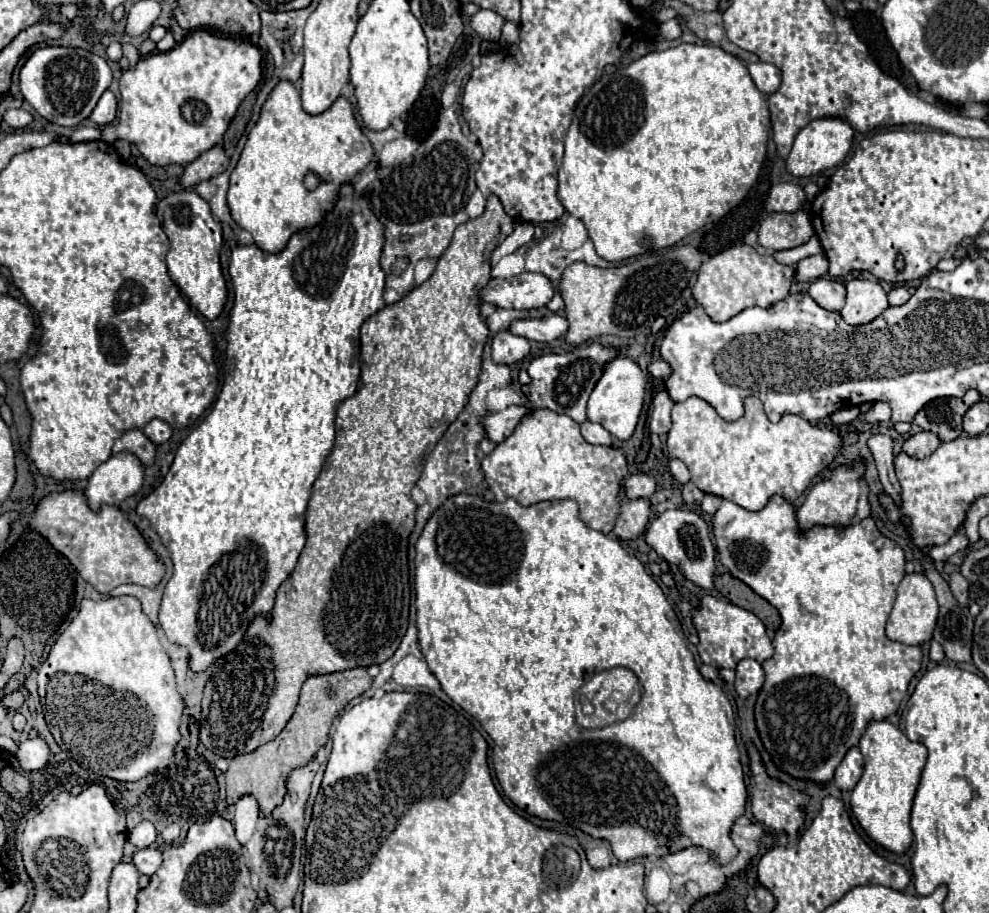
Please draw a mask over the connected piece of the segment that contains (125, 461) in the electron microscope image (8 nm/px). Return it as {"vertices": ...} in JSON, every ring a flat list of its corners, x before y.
{"vertices":[[118,453,104,461,88,479,84,491,92,511,98,511,102,503,120,505,126,497,132,497,142,487,142,463,136,455]]}

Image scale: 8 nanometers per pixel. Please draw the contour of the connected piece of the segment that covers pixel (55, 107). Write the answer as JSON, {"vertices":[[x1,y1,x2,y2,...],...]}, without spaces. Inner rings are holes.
{"vertices":[[38,47,20,69,20,91,24,99,44,119,62,127,78,127,84,119,88,119,110,81,112,71,106,59,90,53,88,49,74,47]]}

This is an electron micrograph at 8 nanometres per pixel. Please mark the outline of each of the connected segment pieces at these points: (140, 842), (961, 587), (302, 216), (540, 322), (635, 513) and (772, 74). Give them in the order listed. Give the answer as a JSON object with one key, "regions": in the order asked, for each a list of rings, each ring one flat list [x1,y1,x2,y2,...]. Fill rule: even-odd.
{"regions":[[[142,821,140,825,136,825,134,829,130,829,128,833,128,841,132,845,136,845,138,849,146,849,156,841,156,829,150,821]],[[952,573,950,575,950,589,952,589,956,601,960,605,968,607,968,591,970,591,970,585,968,585,968,581,960,573]],[[278,81,266,103,262,105,260,119,252,127,248,141,240,153,238,165,230,175,228,207,234,221,254,237,254,243,262,247,262,251,278,253,282,251,282,247,286,247,294,231,300,231,302,227,314,227,314,223,318,223,318,219,322,219,322,215,330,211,330,207,334,205,334,195,338,195,338,187,360,173,372,161,372,157,374,147,362,133,354,117,352,103,346,97,340,95,324,113,310,115,302,109,298,89,290,81],[306,173,314,173,322,179,316,191,306,191]],[[558,313,542,319,518,319,518,323,510,325,510,333,540,343,550,343,562,337,566,331,568,331,568,321]],[[648,499,624,501,620,515,616,519,616,525,614,525,614,533,620,539,634,541,640,535,644,535,648,521,650,521,650,501]],[[758,61,758,63,750,63,748,69,750,69,750,75,752,75,756,87,758,87,762,93,770,95,770,93,778,91,778,87,780,87,780,83,782,83,782,77,780,77,778,67,774,67,774,65,770,65,770,63]]]}

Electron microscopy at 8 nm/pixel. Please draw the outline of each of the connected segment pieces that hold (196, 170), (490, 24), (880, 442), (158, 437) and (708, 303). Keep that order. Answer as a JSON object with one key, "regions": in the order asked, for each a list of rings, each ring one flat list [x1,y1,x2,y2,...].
{"regions":[[[212,147,210,151,204,151,194,163,188,163,182,177,180,177,180,185,182,187,194,187,200,181,208,181,220,173,224,173,228,167,228,157,224,153,224,149]],[[480,11,472,17,470,27,482,37,482,39,500,39,500,29,506,23,506,19,494,11]],[[872,435,868,439,868,449,872,451,872,457,876,461,876,469,880,475,880,483,888,495,894,497,896,503,900,503,900,487,894,473,894,453,892,453,892,439,888,435]],[[152,419,152,421,144,427,144,435,146,435,154,445,160,445,160,443,164,443,164,441,170,439,172,429,170,429,168,423,164,423,164,421,160,421,160,419]],[[734,245,702,263,692,297,704,307,712,321,722,323,746,307,770,307,782,301,788,295,792,281,794,267,778,263,772,255,758,255,750,245]]]}

